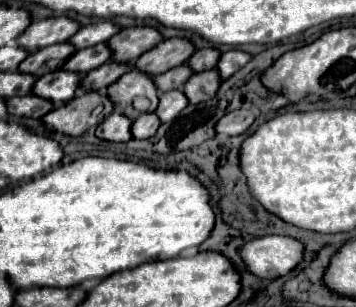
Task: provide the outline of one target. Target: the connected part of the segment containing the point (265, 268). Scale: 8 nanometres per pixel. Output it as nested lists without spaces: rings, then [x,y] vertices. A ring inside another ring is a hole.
[[[258,237],[240,249],[240,259],[256,277],[276,279],[290,273],[302,259],[302,245],[290,237]]]

